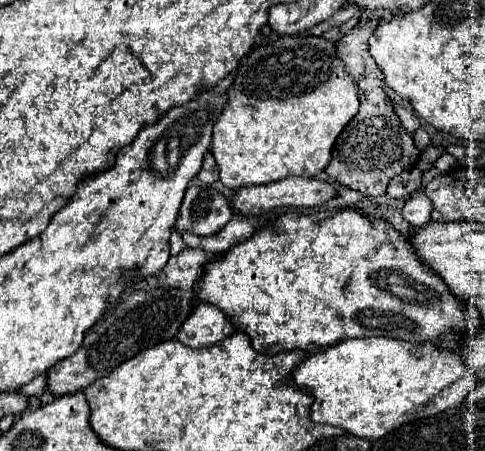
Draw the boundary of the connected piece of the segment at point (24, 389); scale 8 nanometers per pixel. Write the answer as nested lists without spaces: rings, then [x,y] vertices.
[[[43,373],[32,380],[29,384],[20,387],[17,391],[29,396],[41,396],[46,391],[46,386],[47,376],[46,373]]]

